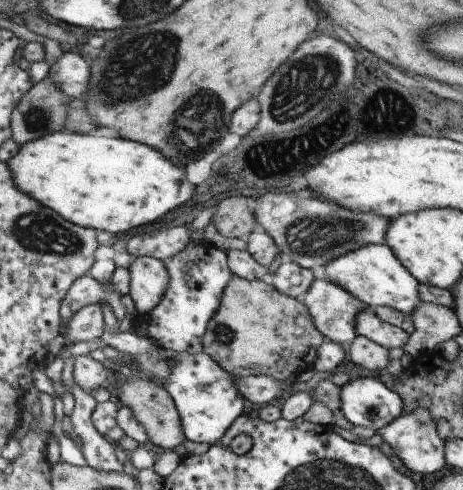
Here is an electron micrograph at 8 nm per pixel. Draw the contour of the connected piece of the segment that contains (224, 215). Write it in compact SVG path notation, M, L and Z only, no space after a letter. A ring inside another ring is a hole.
M245 196L229 197L217 202L212 208L217 231L225 238L246 240L258 227L252 205L251 199Z

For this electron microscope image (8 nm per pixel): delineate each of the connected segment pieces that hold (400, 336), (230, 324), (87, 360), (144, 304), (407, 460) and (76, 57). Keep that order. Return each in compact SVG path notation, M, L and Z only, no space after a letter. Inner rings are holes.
M371 307L357 312L355 316L357 336L363 336L383 348L402 348L409 340L410 334L405 333L401 327L395 328L383 320L379 320Z
M236 277L225 288L221 306L204 336L204 351L234 377L273 376L277 380L287 380L293 375L315 367L317 346L324 342L324 336L317 332L312 316L305 303L279 292L264 280L253 281Z
M79 355L73 360L75 366L75 382L87 392L95 392L101 388L111 390L111 372L105 364L97 362L89 355Z
M134 257L128 268L129 294L140 316L148 317L169 290L169 270L155 257Z
M413 409L413 412L399 415L397 418L389 420L387 426L374 430L375 434L380 436L382 445L388 453L393 453L401 464L404 465L411 472L417 474L433 474L439 472L445 466L445 458L443 458L443 439L439 438L435 432L435 424L429 418L427 410Z
M73 51L63 52L61 58L50 65L48 77L72 98L89 96L91 65L88 57Z

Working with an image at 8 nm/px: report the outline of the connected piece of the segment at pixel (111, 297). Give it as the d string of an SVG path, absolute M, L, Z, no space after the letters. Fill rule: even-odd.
M87 274L81 276L72 288L69 288L63 304L61 304L61 316L65 325L86 306L92 304L109 304L113 315L117 322L125 318L125 308L123 308L123 296L117 292L115 284L103 286L101 282L97 282L93 276Z

